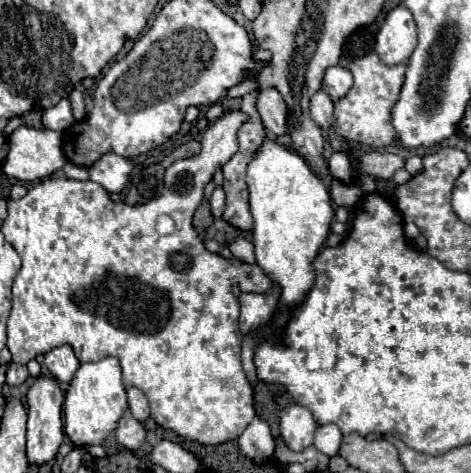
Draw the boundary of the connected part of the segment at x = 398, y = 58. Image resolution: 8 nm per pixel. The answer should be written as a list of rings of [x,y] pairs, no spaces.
[[[399,4],[387,14],[377,34],[375,50],[385,64],[393,66],[407,62],[415,46],[417,46],[417,34],[413,14],[403,4]]]

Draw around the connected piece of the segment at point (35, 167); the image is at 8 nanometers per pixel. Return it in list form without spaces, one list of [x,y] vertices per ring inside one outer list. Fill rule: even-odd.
[[[19,126],[11,136],[9,136],[9,152],[3,162],[5,174],[13,176],[23,182],[35,182],[39,178],[51,176],[55,170],[59,170],[65,164],[63,148],[61,148],[61,132],[55,130],[35,130],[29,126]]]

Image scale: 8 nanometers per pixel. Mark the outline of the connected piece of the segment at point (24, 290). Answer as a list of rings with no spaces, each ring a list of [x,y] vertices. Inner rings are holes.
[[[227,110],[221,118],[217,118],[213,124],[209,124],[209,128],[203,134],[201,152],[193,158],[175,160],[165,170],[165,186],[173,186],[173,188],[165,188],[161,196],[149,200],[143,206],[129,206],[125,202],[111,202],[107,190],[103,190],[103,186],[99,186],[97,182],[91,182],[91,180],[77,182],[77,180],[69,180],[69,178],[45,178],[41,184],[33,186],[27,192],[27,196],[23,196],[21,200],[7,200],[7,212],[9,214],[1,226],[1,232],[5,236],[5,240],[15,248],[15,252],[23,260],[23,266],[15,278],[15,284],[13,284],[13,310],[11,310],[11,316],[7,322],[7,346],[11,346],[13,362],[27,364],[29,360],[37,358],[39,354],[45,354],[51,348],[57,348],[63,344],[69,344],[81,362],[95,362],[101,356],[115,356],[115,358],[119,358],[121,368],[123,368],[123,384],[125,386],[137,386],[139,390],[143,390],[143,394],[149,400],[151,418],[161,428],[171,430],[183,438],[195,440],[199,444],[211,444],[211,446],[239,438],[239,434],[247,428],[247,422],[251,422],[251,418],[255,416],[255,408],[253,408],[253,388],[251,388],[251,384],[249,384],[249,380],[241,368],[239,302],[233,296],[231,288],[233,288],[233,284],[239,284],[241,292],[265,292],[273,282],[271,282],[271,278],[267,278],[267,274],[263,274],[263,268],[259,264],[247,264],[247,262],[241,262],[237,258],[225,258],[221,254],[209,252],[193,224],[191,224],[191,220],[193,220],[193,214],[203,200],[205,184],[213,178],[215,170],[219,170],[237,152],[237,148],[239,148],[237,132],[239,132],[239,126],[243,126],[243,122],[247,122],[247,118],[249,116],[243,110]],[[159,214],[169,214],[175,220],[175,232],[173,234],[169,234],[169,236],[157,234],[155,218]]]

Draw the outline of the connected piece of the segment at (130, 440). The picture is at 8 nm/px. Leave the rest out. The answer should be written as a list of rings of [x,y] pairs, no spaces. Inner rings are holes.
[[[125,412],[117,422],[115,436],[117,436],[117,442],[123,444],[125,448],[137,450],[145,442],[145,428],[139,420],[131,416],[131,412]]]

